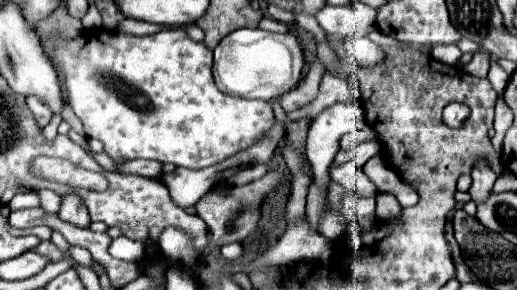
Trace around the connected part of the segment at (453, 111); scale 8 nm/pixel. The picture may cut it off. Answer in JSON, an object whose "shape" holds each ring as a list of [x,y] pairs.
{"shape":[[[453,102],[443,110],[443,120],[445,124],[449,124],[449,128],[461,128],[461,124],[465,124],[465,120],[469,118],[469,112],[469,106]]]}

